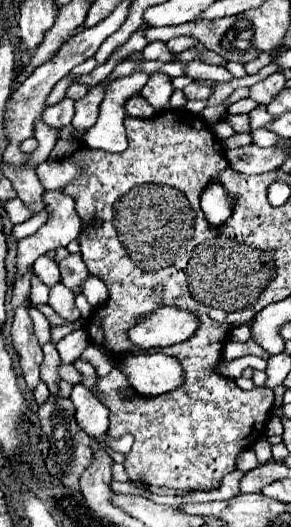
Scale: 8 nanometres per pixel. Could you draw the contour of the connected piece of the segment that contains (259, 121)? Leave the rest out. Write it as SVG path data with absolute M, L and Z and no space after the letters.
M260 105L250 113L250 117L252 117L252 129L266 127L268 123L272 123L272 121L274 121L274 117L266 111L266 107L260 107Z

